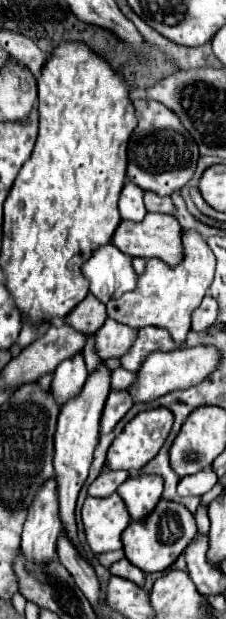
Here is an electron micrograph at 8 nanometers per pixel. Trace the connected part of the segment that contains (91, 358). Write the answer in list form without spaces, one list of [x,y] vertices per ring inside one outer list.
[[[85,334],[85,338],[87,338],[87,341],[83,348],[83,356],[87,365],[88,373],[91,374],[91,370],[98,368],[100,358],[97,356],[97,350],[95,350],[95,334]]]

